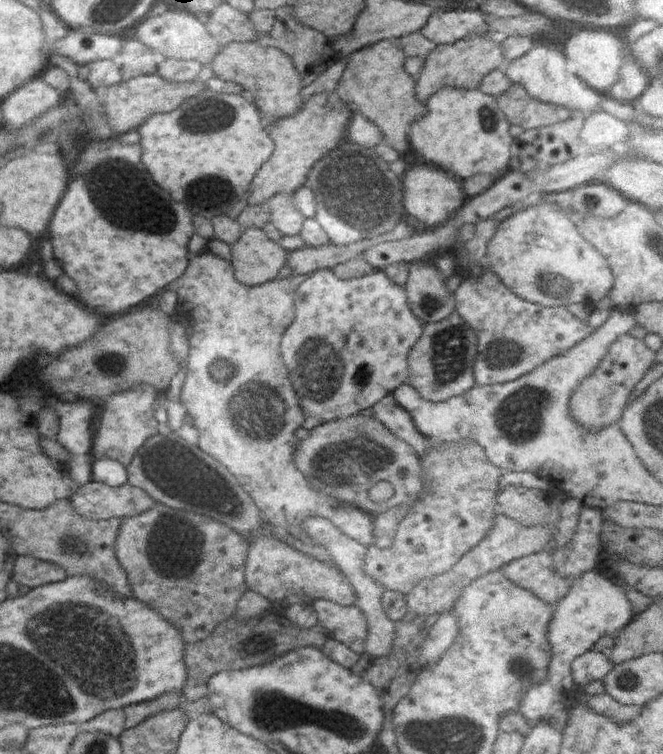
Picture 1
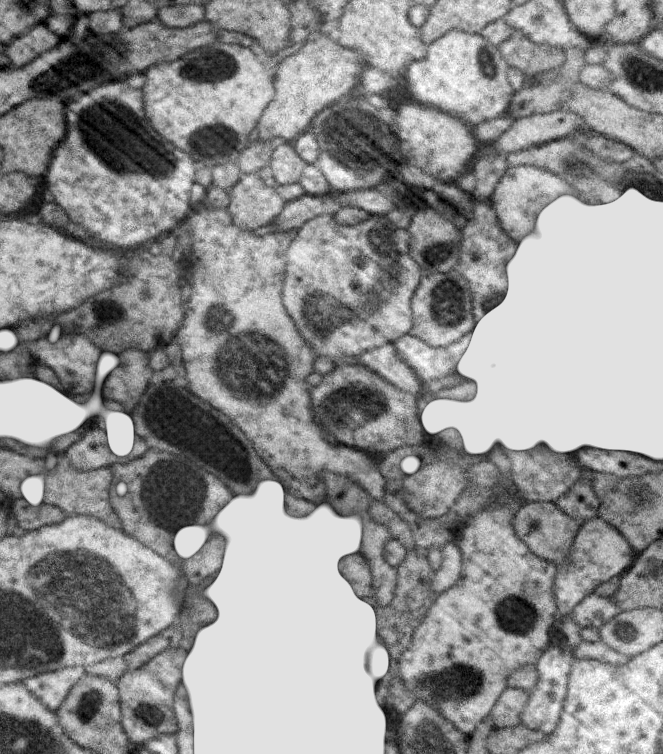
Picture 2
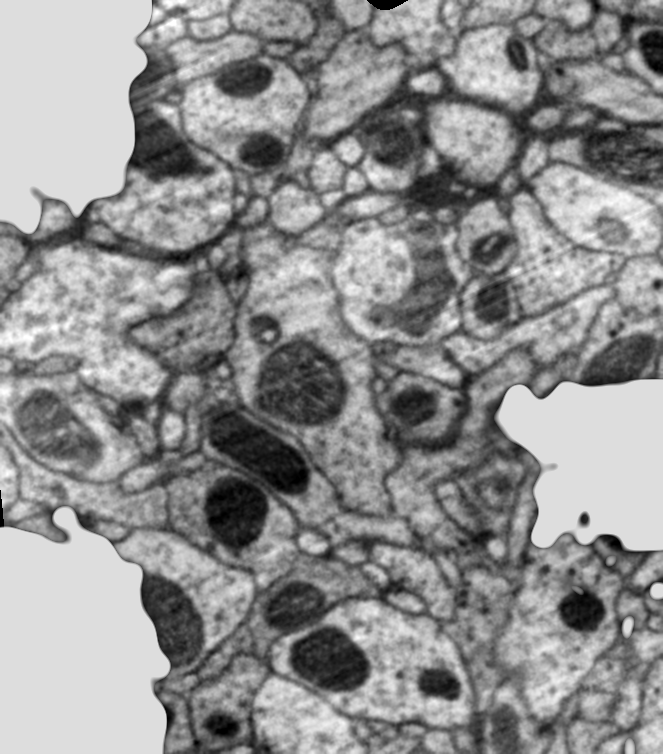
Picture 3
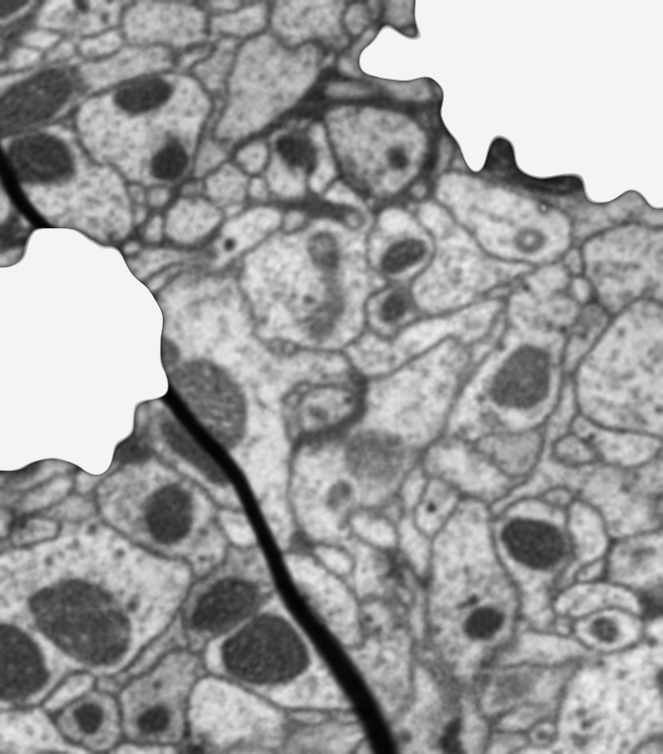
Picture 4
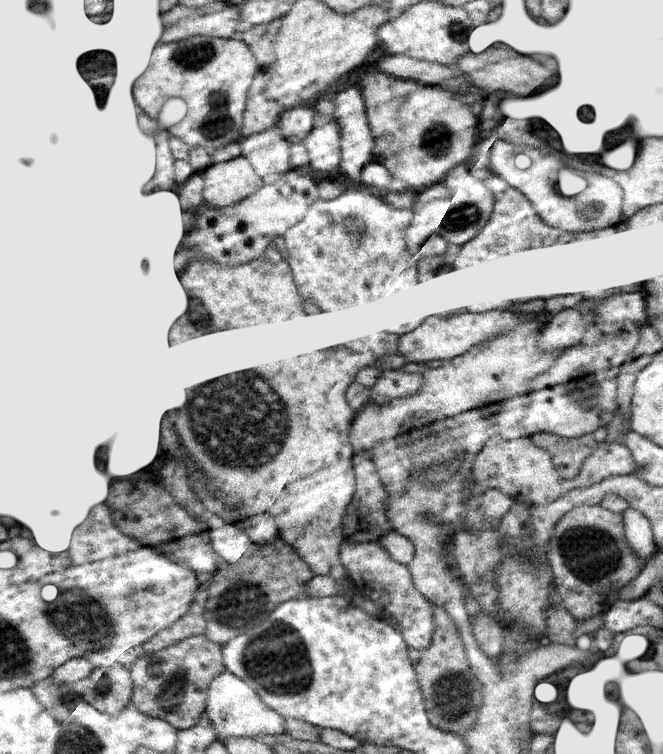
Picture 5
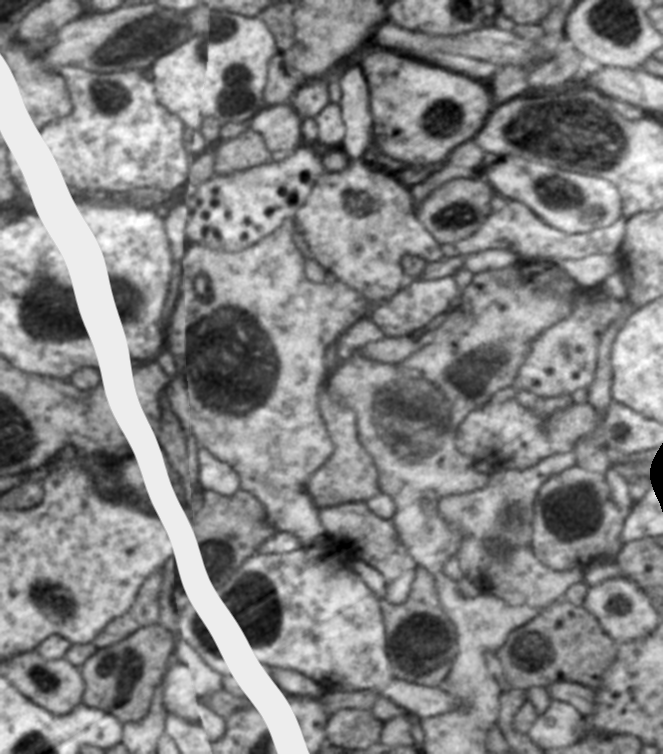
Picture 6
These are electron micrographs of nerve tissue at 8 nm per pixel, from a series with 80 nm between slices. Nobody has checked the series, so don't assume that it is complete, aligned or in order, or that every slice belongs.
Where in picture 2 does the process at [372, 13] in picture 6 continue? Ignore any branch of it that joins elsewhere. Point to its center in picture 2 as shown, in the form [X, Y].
[323, 72]

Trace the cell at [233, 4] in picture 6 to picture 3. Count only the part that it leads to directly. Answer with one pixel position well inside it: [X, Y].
[193, 59]

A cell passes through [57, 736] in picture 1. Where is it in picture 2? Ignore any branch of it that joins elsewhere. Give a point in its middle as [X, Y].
[51, 688]

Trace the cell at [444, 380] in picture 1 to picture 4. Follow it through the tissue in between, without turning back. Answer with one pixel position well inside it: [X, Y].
[390, 309]

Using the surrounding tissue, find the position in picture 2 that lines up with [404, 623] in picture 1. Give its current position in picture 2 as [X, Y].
[402, 573]

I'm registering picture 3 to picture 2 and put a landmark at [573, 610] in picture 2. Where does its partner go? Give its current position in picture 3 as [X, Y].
[639, 601]

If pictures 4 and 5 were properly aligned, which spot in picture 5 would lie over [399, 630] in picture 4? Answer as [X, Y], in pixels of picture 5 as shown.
[457, 629]

